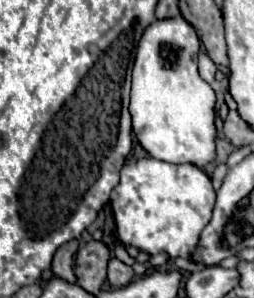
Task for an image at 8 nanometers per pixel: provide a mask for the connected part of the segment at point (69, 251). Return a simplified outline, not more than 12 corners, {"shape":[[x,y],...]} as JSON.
{"shape":[[77,240],[61,246],[53,258],[55,278],[75,282],[73,254]]}

